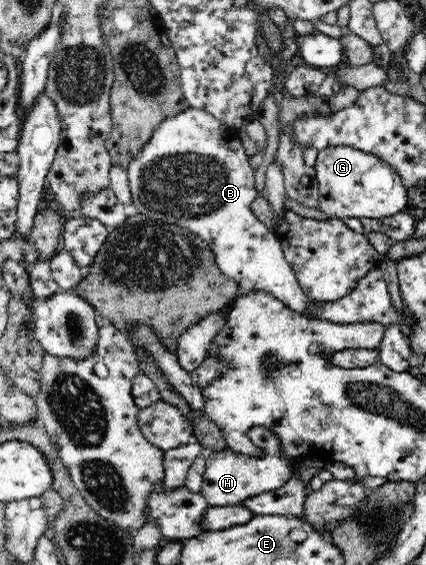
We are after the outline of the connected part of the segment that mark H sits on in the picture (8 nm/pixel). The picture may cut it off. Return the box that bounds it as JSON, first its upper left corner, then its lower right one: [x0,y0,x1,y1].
[201,425,293,506]

